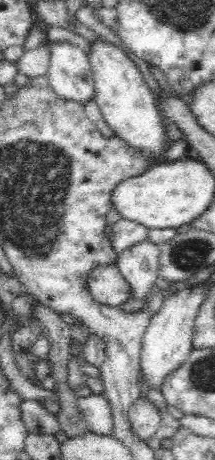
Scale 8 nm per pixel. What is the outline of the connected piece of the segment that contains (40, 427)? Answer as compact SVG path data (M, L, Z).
M23 398L19 403L19 412L29 434L55 435L60 431L55 414L47 412L38 400Z

